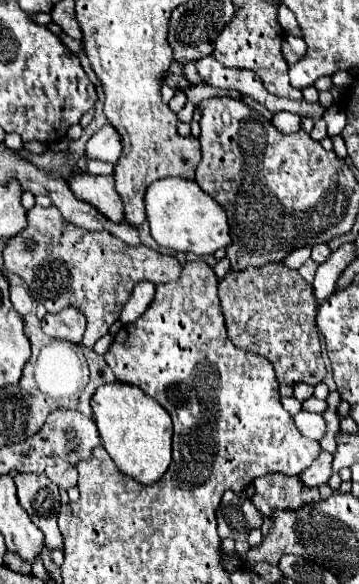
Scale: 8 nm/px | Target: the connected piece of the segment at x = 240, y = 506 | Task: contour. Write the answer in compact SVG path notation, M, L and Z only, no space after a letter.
M227 491L217 509L217 523L221 539L231 537L233 541L247 541L249 531L263 525L263 517L245 491Z

